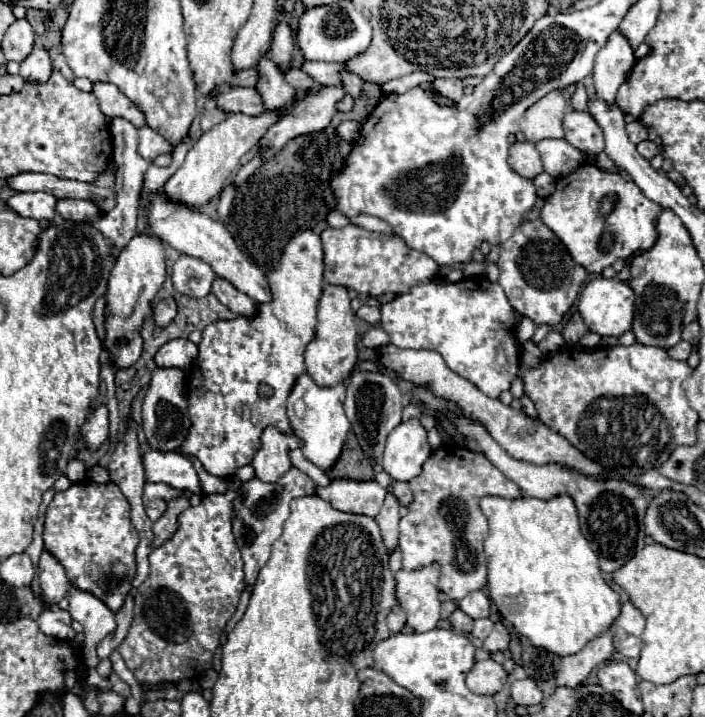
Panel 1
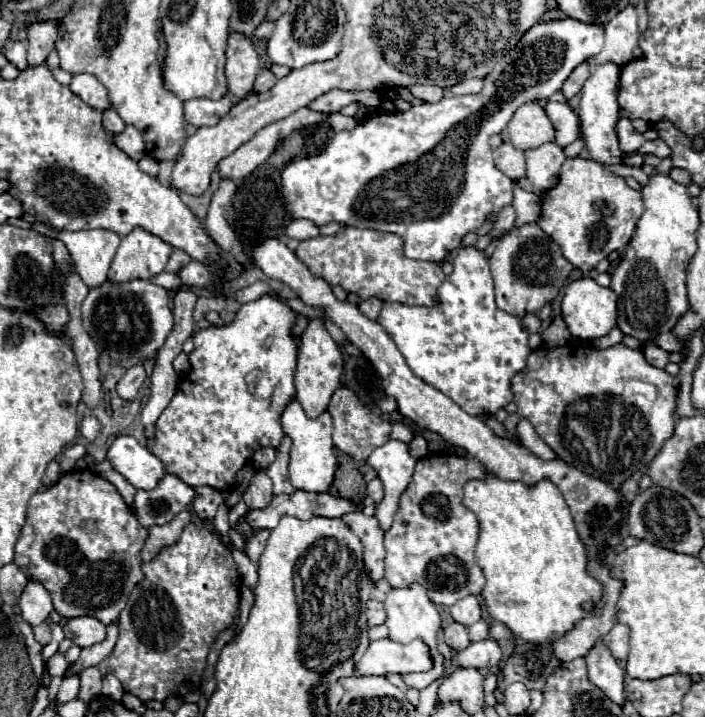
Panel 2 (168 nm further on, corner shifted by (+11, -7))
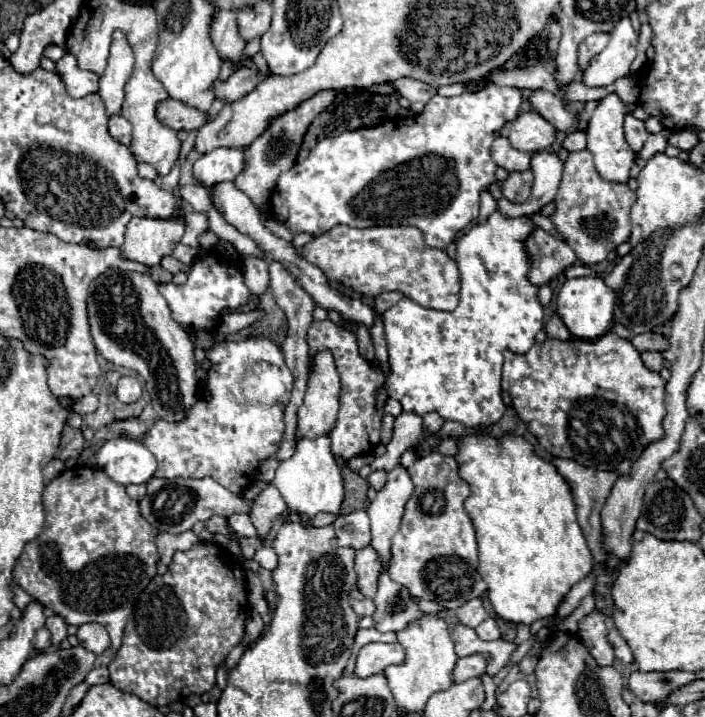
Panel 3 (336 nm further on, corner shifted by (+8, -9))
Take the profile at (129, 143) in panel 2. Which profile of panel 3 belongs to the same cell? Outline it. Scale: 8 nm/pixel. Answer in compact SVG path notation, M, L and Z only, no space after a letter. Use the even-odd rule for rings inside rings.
M113 116L113 118L109 118L109 134L117 142L129 146L131 144L131 138L133 138L133 126L123 116Z

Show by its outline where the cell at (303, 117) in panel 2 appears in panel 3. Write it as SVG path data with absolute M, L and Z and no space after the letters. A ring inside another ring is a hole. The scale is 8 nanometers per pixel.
M219 148L201 156L195 166L195 178L205 186L215 186L219 182L233 182L245 170L245 150L243 148Z

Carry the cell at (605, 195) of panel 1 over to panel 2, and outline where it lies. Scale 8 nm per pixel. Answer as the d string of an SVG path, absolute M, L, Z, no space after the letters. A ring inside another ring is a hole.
M576 156L566 158L560 168L558 184L544 194L542 216L536 224L556 240L572 266L590 272L610 252L628 244L640 212L644 212L640 192L632 190L622 176L608 172L596 160Z

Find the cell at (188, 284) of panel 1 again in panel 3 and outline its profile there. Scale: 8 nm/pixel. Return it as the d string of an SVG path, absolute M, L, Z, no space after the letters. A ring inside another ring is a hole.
M177 244L175 250L173 250L173 256L175 256L179 262L193 264L195 258L197 258L197 250L191 248L191 246L185 246L185 244Z

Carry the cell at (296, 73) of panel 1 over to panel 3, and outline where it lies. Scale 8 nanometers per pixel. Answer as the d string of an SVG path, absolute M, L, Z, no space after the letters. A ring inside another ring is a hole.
M239 68L237 72L231 74L231 78L227 82L217 80L215 86L213 86L213 92L215 92L217 98L221 98L225 102L233 102L233 100L239 100L239 98L247 96L263 80L265 80L265 76L261 72L257 72L257 70Z

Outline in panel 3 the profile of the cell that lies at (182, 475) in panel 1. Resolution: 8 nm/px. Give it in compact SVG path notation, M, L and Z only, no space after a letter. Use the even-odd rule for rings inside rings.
M111 438L95 454L97 466L107 472L117 484L147 484L155 470L155 456L137 440Z

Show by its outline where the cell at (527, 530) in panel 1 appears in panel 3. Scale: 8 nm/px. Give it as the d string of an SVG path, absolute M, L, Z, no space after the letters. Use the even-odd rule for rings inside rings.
M477 434L457 440L459 454L459 476L471 486L471 496L465 500L465 510L473 520L479 544L479 574L487 582L489 600L497 612L507 622L531 626L541 618L551 618L557 614L559 604L567 596L573 584L591 574L595 560L587 548L583 532L575 518L573 494L557 472L557 468L535 456L533 446L517 436L491 436Z

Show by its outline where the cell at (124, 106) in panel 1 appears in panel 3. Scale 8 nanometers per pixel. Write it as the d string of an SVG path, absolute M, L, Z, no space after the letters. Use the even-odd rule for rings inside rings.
M69 54L63 56L57 62L57 68L59 68L59 74L65 82L65 88L67 88L69 96L83 98L83 96L99 92L99 78L93 72L81 70L73 56L69 56Z

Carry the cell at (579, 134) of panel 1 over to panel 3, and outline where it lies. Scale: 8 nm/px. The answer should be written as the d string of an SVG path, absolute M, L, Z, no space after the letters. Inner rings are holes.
M535 90L531 96L531 104L533 104L533 110L539 112L547 122L551 122L559 132L571 130L571 126L575 122L573 112L565 106L565 102L561 102L551 92Z

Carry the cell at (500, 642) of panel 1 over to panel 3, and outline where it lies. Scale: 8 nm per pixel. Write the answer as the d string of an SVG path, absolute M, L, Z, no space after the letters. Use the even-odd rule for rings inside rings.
M471 654L471 656L459 658L457 666L453 670L453 680L463 682L473 676L483 676L485 668L487 668L487 658L483 654Z

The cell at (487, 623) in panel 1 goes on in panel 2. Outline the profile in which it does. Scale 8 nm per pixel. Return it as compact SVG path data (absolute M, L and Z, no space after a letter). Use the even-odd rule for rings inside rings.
M484 620L468 626L468 634L470 634L470 642L478 642L478 640L488 640L488 624Z

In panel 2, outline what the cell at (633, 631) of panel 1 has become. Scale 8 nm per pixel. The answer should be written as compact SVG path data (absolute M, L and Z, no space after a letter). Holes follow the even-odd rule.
M614 624L614 628L602 638L602 642L610 648L614 658L626 658L628 656L628 636L630 628L626 624Z

